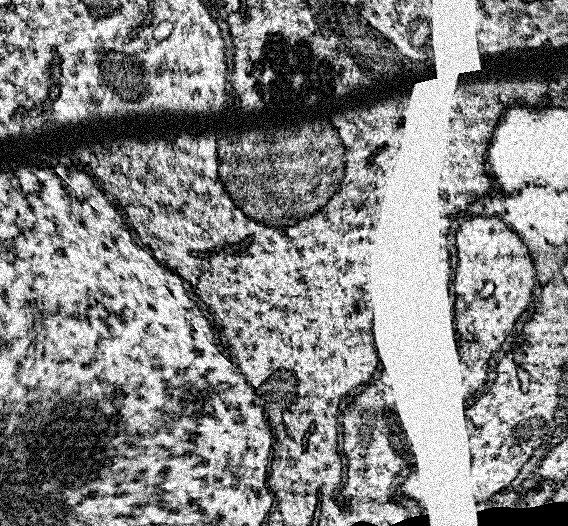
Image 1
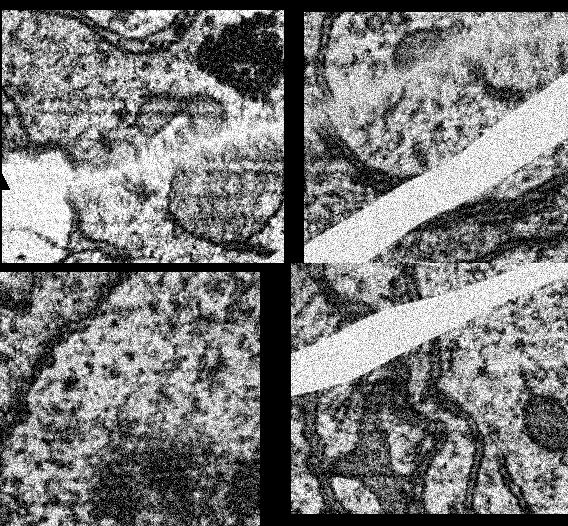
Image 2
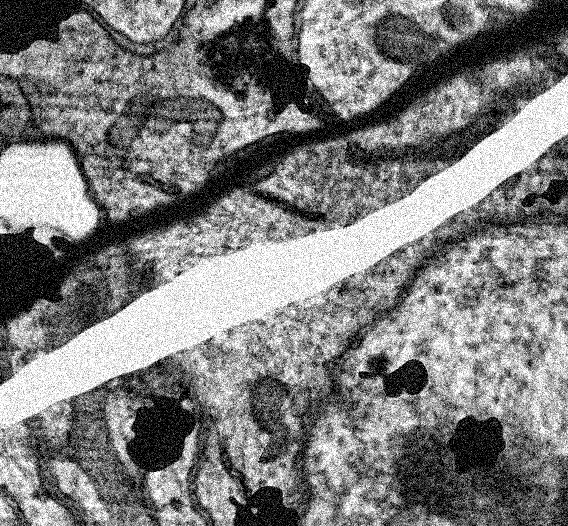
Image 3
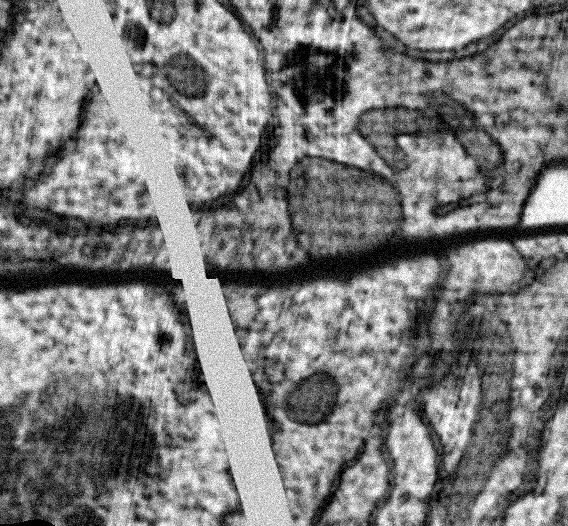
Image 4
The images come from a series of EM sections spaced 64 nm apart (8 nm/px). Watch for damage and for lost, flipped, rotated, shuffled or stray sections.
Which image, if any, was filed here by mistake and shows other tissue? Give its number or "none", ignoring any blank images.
none

